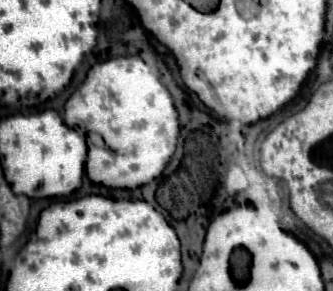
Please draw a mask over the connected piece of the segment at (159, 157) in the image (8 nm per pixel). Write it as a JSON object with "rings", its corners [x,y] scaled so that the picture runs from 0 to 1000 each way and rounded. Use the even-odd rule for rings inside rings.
{"rings":[[[351,192],[285,220],[261,247],[255,282],[201,344],[189,405],[195,419],[207,419],[207,433],[231,433],[255,460],[255,488],[267,502],[267,543],[255,564],[261,605],[285,632],[309,632],[327,646],[399,653],[459,625],[514,550],[544,447],[538,385],[514,323],[417,192]]]}

